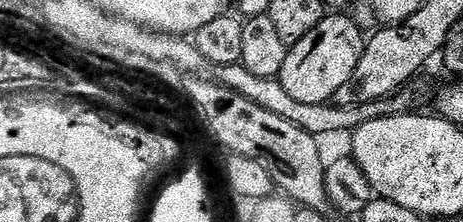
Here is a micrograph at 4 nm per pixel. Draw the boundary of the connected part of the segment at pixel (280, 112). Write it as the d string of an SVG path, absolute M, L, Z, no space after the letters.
M242 62L224 65L223 67L214 67L212 78L214 82L223 83L228 89L248 97L248 101L260 105L260 109L268 109L268 113L276 113L276 117L284 117L284 121L292 121L292 125L300 125L300 129L304 129L308 134L315 137L330 135L333 131L350 133L353 132L355 127L373 119L407 114L411 110L410 105L414 101L412 96L406 95L407 92L401 91L390 95L388 98L362 102L353 107L339 107L330 103L304 105L304 101L296 101L296 97L288 94L288 89L284 89L281 78L258 77L256 74L250 73Z

